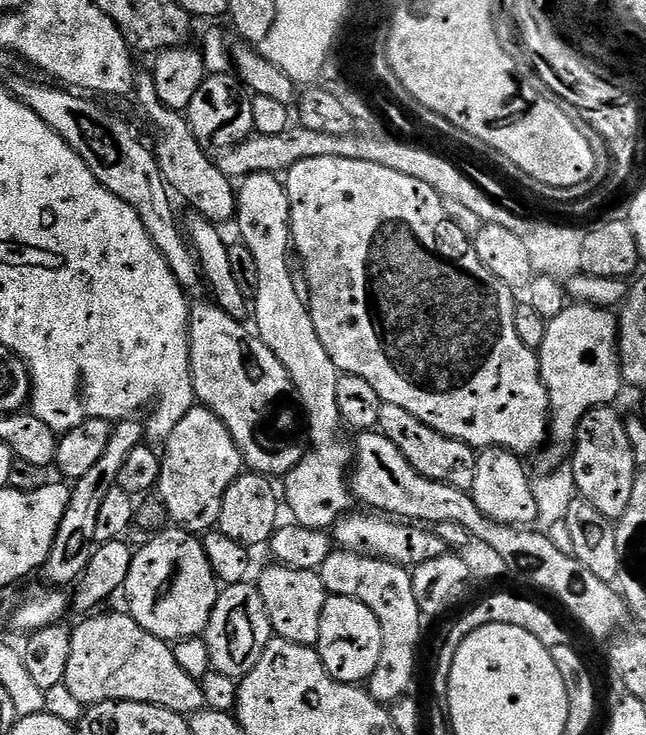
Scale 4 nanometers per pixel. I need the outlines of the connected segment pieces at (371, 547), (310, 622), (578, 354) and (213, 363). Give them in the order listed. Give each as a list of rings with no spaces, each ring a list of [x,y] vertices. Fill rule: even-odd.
[[[352,510],[341,516],[334,525],[334,540],[341,549],[363,550],[369,556],[378,556],[381,560],[401,564],[409,570],[422,562],[430,562],[430,558],[445,555],[446,546],[434,530],[412,522],[401,522],[388,514],[373,514],[368,510],[356,511]]]
[[[273,563],[258,579],[266,614],[272,619],[272,631],[281,640],[315,646],[318,642],[318,622],[322,622],[322,606],[326,606],[329,591],[319,571],[294,570],[284,564]]]
[[[569,303],[556,318],[548,321],[546,338],[538,350],[540,377],[546,386],[550,413],[551,443],[571,446],[576,442],[578,422],[592,408],[616,402],[622,389],[620,374],[620,349],[618,347],[618,316],[615,311],[596,308],[593,304]]]
[[[205,298],[191,305],[188,313],[188,357],[192,371],[192,389],[196,391],[196,399],[203,407],[208,408],[230,430],[234,442],[238,446],[245,465],[253,473],[269,478],[283,478],[288,471],[304,457],[305,445],[296,444],[292,436],[288,436],[288,424],[280,416],[272,416],[293,395],[292,379],[286,374],[286,366],[274,358],[274,350],[260,340],[259,335],[251,327],[248,328],[237,317],[226,314],[211,299]]]

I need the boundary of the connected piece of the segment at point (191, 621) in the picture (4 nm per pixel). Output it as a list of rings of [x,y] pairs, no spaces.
[[[175,526],[165,527],[153,536],[156,537],[149,544],[137,547],[132,557],[130,574],[122,589],[122,596],[128,599],[126,611],[136,619],[138,626],[142,626],[142,630],[154,634],[160,640],[175,642],[191,636],[200,636],[210,622],[210,614],[222,591],[222,585],[210,566],[210,558],[206,558],[203,539]]]

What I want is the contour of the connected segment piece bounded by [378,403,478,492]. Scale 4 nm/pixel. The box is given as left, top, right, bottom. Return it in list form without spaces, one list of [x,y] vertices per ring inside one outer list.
[[[381,403],[380,406],[378,430],[383,436],[390,438],[390,442],[394,442],[394,446],[398,446],[398,450],[402,450],[406,462],[410,462],[410,466],[414,466],[414,470],[418,474],[422,474],[434,482],[454,486],[463,492],[469,491],[474,486],[474,466],[478,452],[466,442],[462,442],[458,438],[450,438],[446,434],[426,426],[426,422],[414,418],[414,414],[410,414],[410,410],[402,410],[402,406],[386,403]]]

